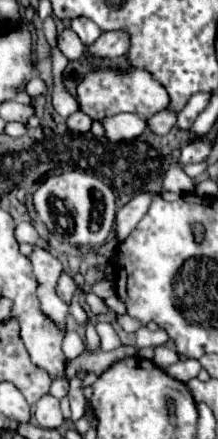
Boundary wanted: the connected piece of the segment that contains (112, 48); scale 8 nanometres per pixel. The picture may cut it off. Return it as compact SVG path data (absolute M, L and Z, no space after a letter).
M128 31L102 33L88 49L96 57L120 57L130 49L130 35Z

